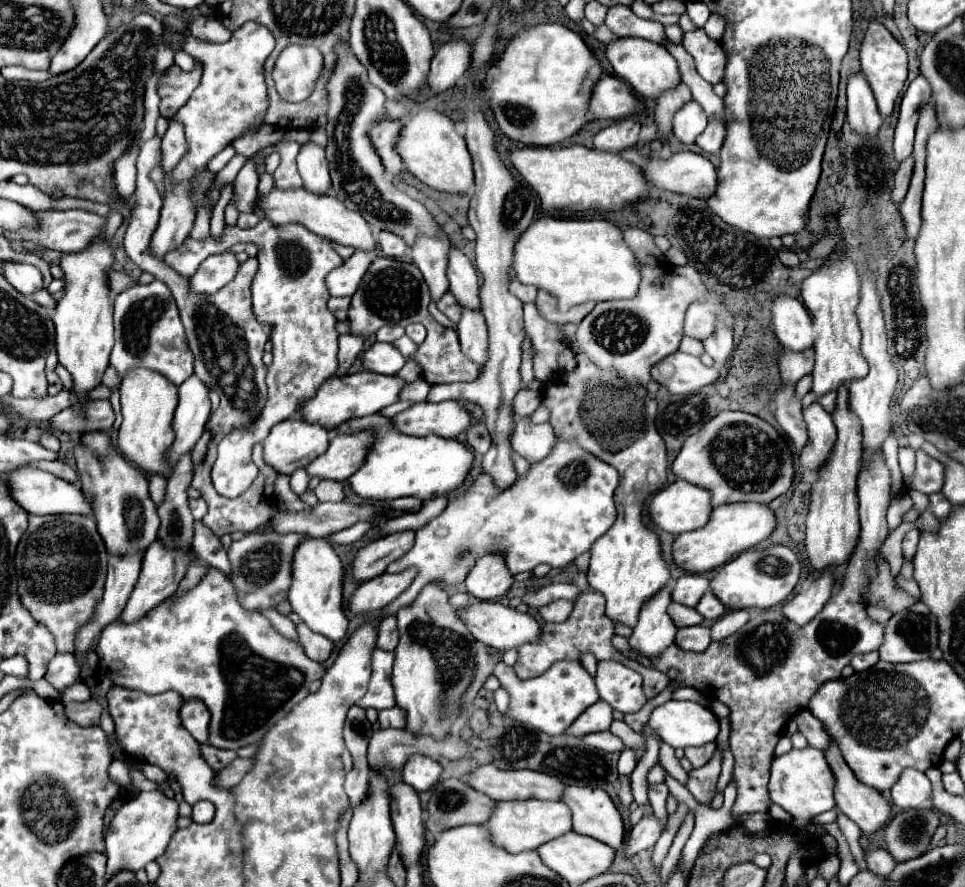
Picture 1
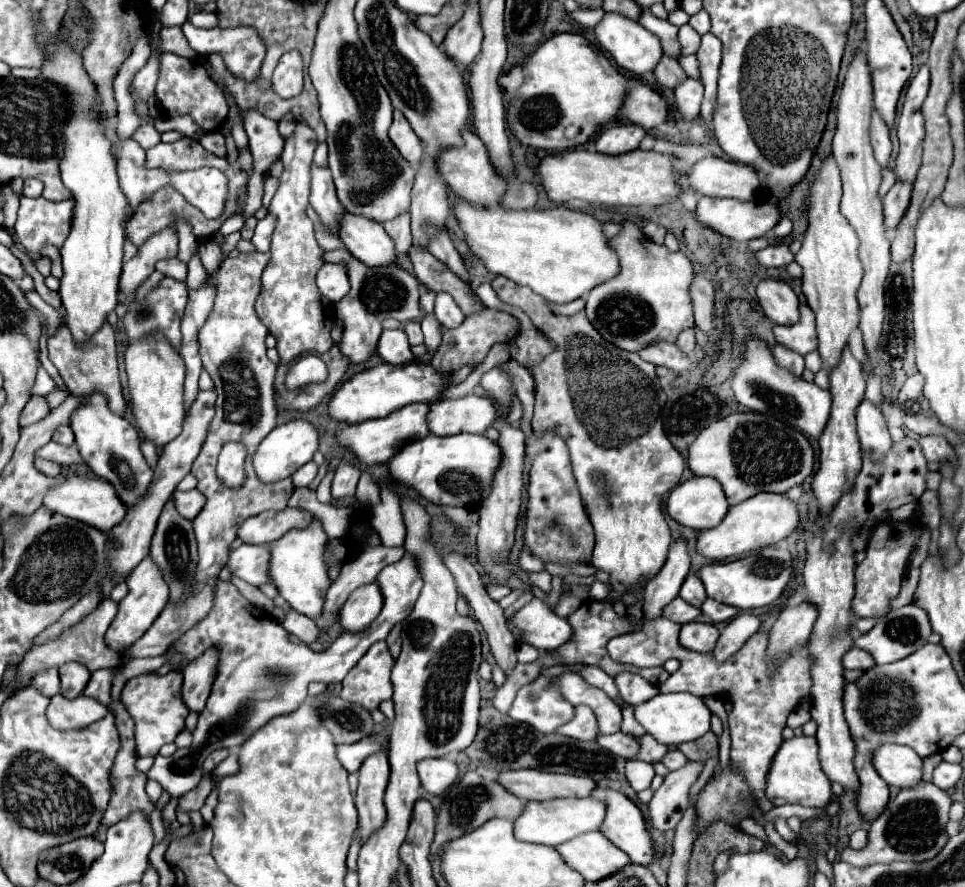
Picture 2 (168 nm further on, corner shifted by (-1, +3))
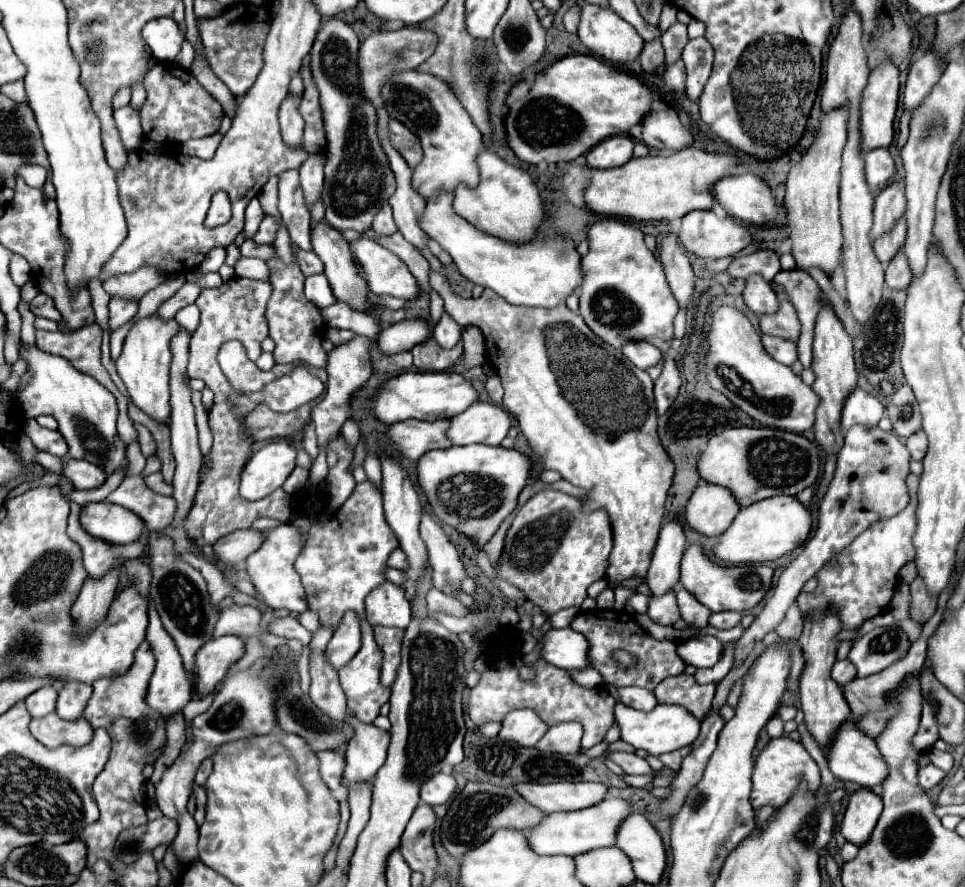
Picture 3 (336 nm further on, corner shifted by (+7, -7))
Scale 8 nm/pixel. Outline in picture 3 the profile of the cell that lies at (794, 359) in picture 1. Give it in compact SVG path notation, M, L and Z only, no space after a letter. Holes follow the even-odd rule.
M773 284L779 300L781 300L781 306L779 306L779 312L775 316L761 316L761 332L763 334L769 334L769 336L777 336L777 338L783 338L783 340L791 340L791 342L797 342L799 340L799 334L801 334L801 322L795 314L795 308L789 304L789 300L785 298L785 292Z

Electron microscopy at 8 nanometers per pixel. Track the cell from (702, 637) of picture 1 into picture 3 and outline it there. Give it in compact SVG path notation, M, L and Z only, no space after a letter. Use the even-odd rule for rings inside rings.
M697 634L689 640L677 644L677 654L685 664L693 664L695 668L709 668L719 660L723 652L723 644L715 636Z

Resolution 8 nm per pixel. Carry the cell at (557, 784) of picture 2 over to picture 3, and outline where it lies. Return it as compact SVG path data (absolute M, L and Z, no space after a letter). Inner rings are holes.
M557 782L557 784L517 784L515 790L545 814L587 808L603 800L607 786L597 782Z

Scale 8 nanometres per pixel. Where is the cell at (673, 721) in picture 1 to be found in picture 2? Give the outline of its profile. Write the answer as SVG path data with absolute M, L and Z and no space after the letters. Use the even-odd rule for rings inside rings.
M657 694L655 698L637 704L635 708L637 722L645 728L647 734L651 734L657 742L665 746L677 746L683 742L691 742L701 738L705 732L711 730L711 712L705 706L705 702L699 696L693 694Z

